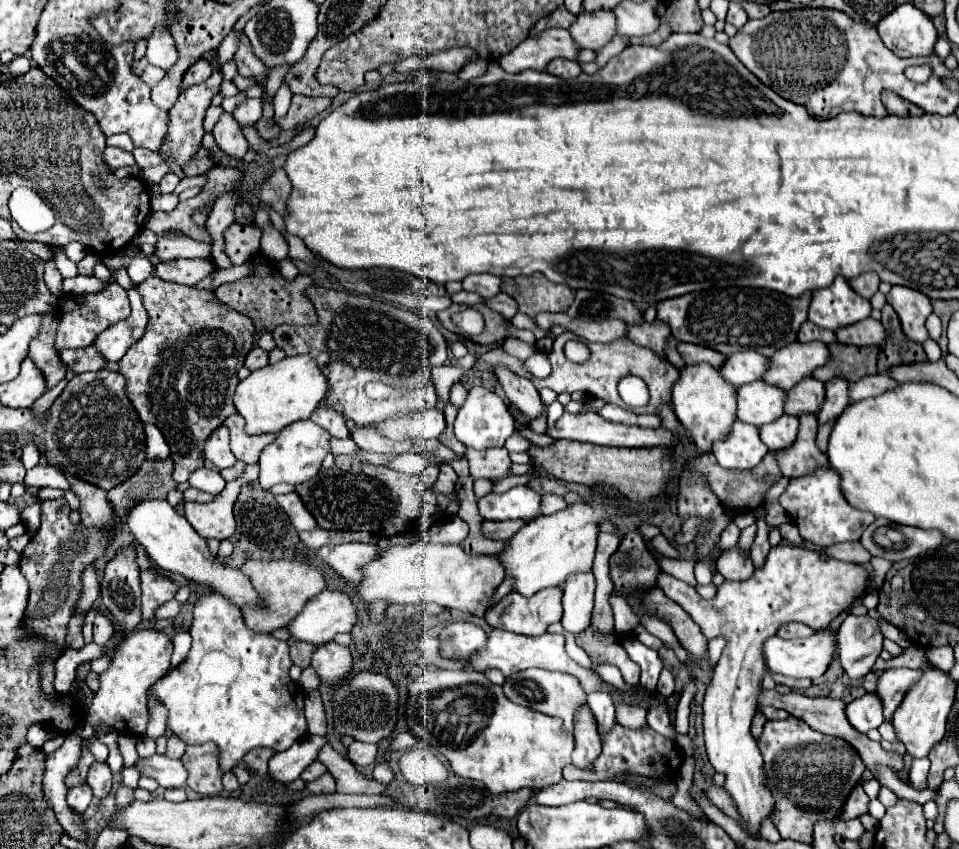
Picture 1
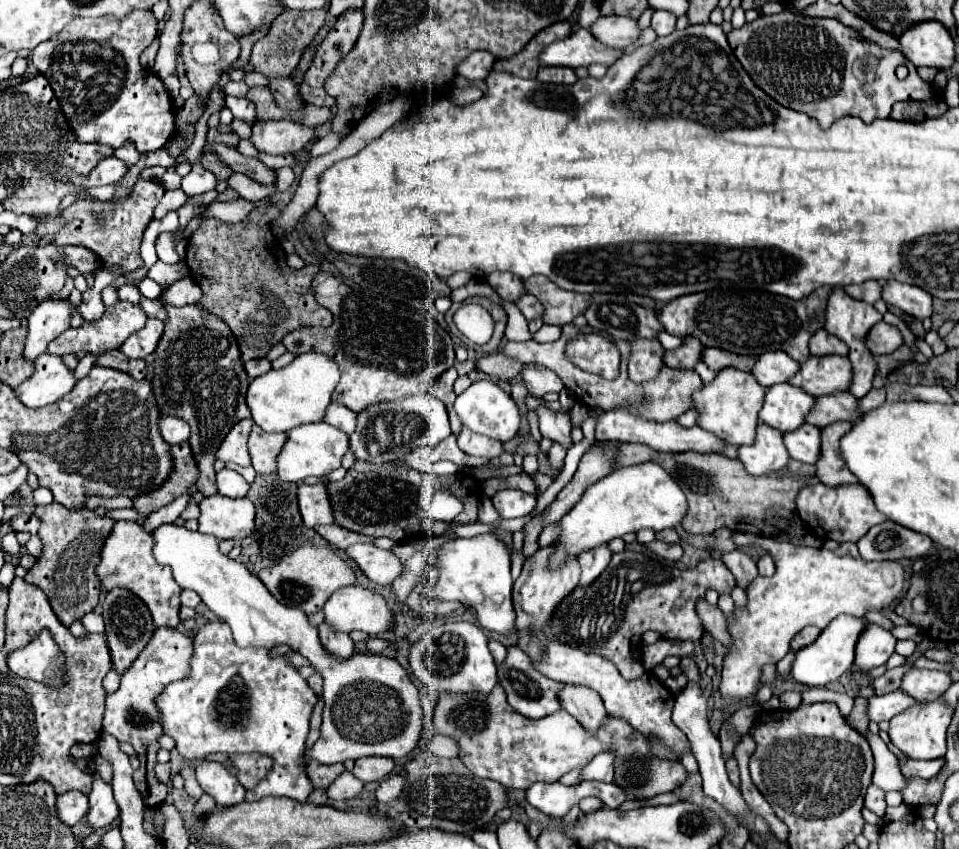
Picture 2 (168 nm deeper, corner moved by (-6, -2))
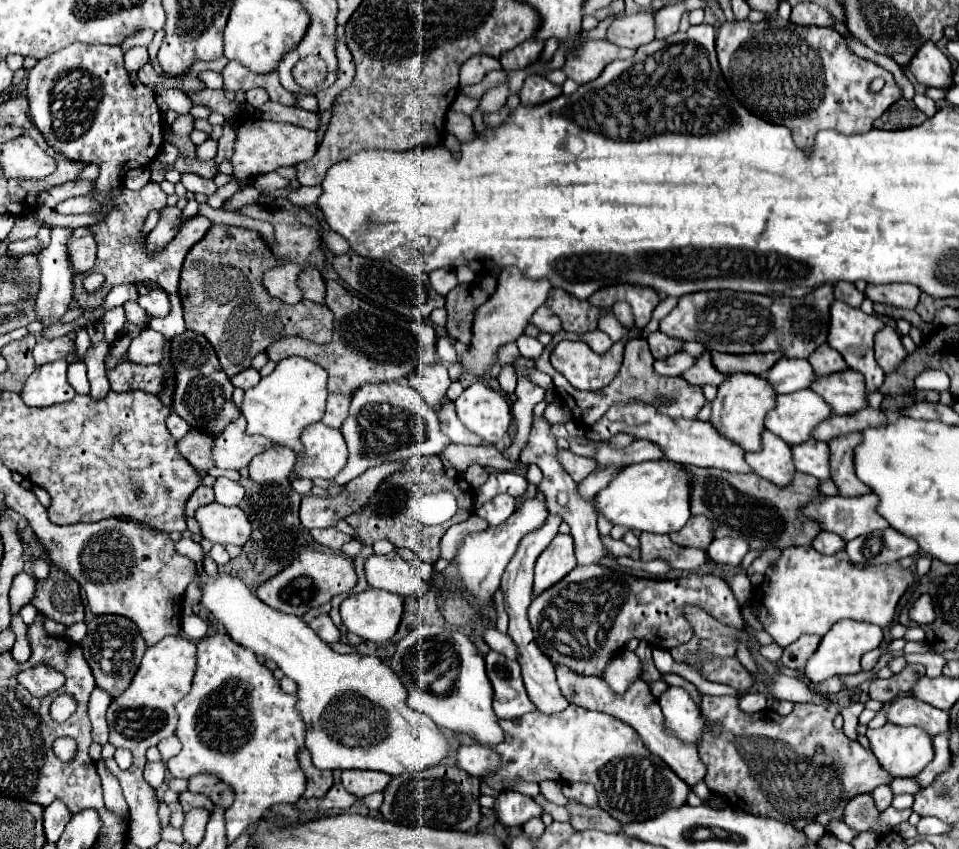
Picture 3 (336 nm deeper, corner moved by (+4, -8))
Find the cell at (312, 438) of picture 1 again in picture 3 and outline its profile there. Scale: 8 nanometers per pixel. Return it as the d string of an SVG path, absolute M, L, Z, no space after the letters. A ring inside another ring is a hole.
M314 422L312 426L306 426L302 430L300 442L304 450L296 454L298 458L288 480L292 478L332 480L338 476L348 458L346 442L340 430L328 428L322 422Z

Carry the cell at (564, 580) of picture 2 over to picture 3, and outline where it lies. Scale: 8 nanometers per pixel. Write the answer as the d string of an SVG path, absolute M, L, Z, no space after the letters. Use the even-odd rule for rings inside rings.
M556 534L546 550L536 560L534 574L534 596L540 596L548 586L554 586L576 568L574 542L570 534Z

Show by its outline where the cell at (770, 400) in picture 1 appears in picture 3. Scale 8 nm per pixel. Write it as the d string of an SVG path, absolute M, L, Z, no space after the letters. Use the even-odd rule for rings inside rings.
M812 390L778 394L776 404L766 416L766 428L794 446L810 438L812 428L832 414L830 406Z

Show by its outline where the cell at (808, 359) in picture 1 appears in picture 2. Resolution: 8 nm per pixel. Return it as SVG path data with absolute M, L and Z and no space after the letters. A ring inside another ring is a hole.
M810 356L790 380L790 384L810 392L812 396L828 396L846 392L852 384L852 364L842 356Z

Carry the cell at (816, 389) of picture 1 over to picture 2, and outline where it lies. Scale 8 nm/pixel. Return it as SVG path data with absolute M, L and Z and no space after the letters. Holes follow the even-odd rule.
M838 392L834 396L820 396L814 412L806 420L808 424L824 428L840 420L856 422L862 416L864 412L858 408L858 398L854 398L850 392Z

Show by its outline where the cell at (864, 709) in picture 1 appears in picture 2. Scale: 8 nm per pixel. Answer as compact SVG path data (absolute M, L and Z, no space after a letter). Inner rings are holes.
M894 690L886 696L872 696L870 706L868 706L868 716L874 722L882 722L882 720L894 718L896 714L900 714L916 704L924 704L924 700L914 700L912 696L904 694L902 690Z

